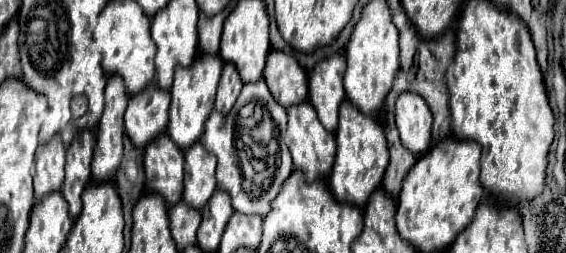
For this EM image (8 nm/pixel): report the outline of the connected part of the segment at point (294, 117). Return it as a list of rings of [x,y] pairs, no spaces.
[[[308,100],[304,104],[296,104],[296,106],[288,108],[288,128],[286,128],[284,144],[290,150],[294,168],[300,170],[308,182],[326,178],[332,172],[334,156],[336,156],[336,140],[334,140],[332,132],[324,130],[324,126],[318,120],[316,110],[312,108],[312,104]]]

